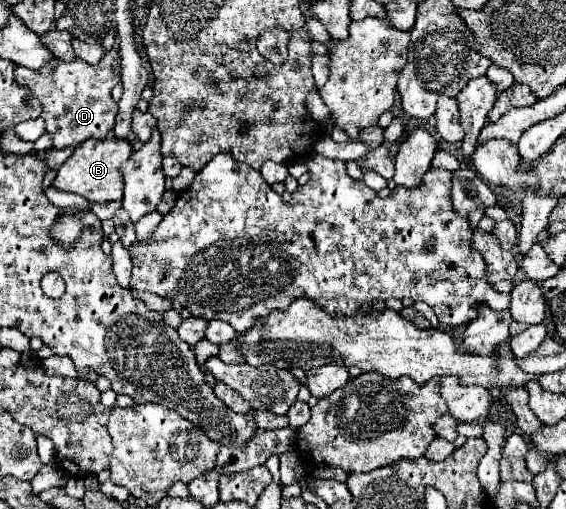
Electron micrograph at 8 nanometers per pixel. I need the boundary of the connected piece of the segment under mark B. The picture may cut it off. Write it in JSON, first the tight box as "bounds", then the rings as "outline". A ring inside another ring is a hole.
{"bounds":[53,138,131,202],"outline":[[[89,138],[81,142],[75,152],[65,160],[65,164],[59,168],[53,188],[63,190],[63,192],[75,192],[89,202],[109,202],[109,200],[121,200],[123,198],[123,176],[119,168],[127,158],[131,156],[131,144],[127,140],[119,138],[105,138],[105,140],[95,140]]]}

